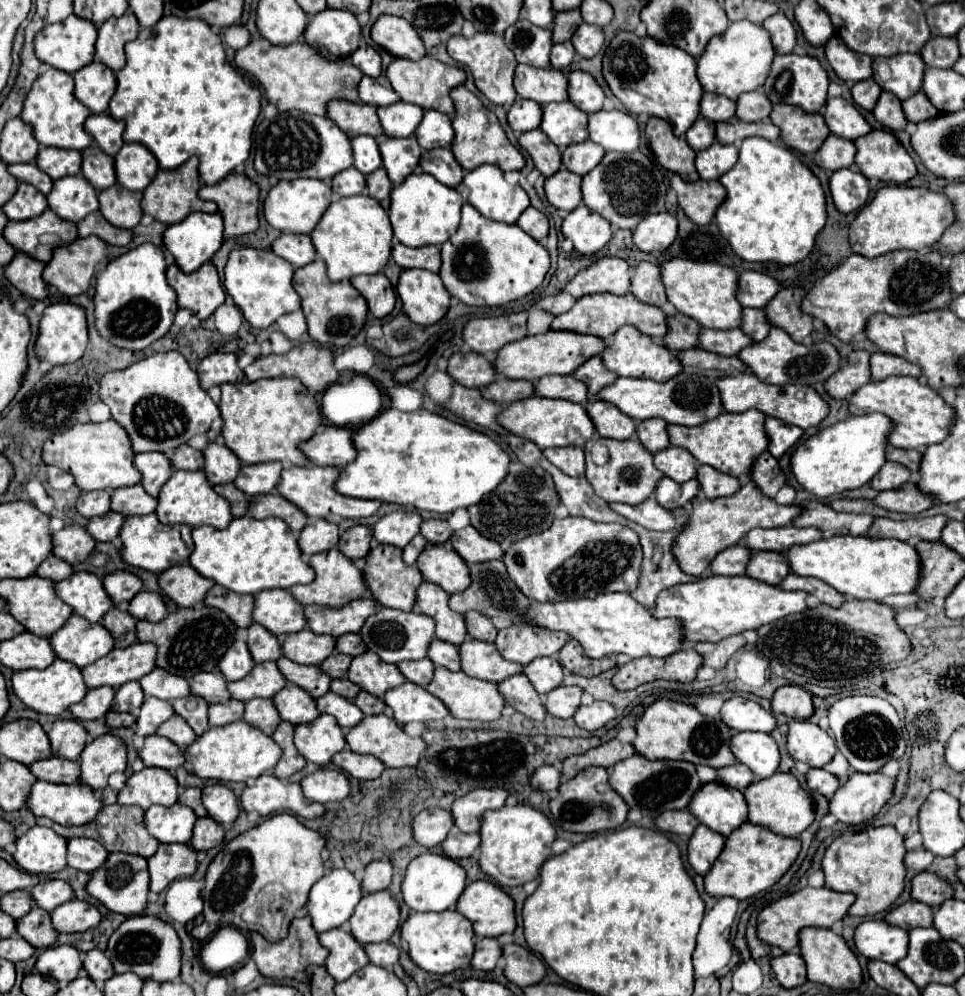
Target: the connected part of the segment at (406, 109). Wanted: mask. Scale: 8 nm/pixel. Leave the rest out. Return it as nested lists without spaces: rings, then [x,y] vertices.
[[[398,101],[394,105],[378,107],[378,119],[384,127],[384,133],[388,137],[410,137],[416,131],[416,125],[420,125],[420,117],[424,115],[424,109],[412,103]]]

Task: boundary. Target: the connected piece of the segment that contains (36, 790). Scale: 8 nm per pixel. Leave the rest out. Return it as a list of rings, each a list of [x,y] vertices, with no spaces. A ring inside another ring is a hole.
[[[36,781],[26,799],[26,809],[34,817],[48,817],[54,823],[72,827],[84,825],[102,809],[100,797],[86,785],[56,785]]]

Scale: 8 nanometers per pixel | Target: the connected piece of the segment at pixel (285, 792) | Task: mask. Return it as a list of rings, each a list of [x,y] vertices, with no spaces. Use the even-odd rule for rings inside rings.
[[[270,773],[260,775],[252,787],[246,787],[242,791],[240,805],[246,813],[256,811],[262,817],[278,811],[290,811],[300,817],[312,819],[324,813],[324,807],[320,803],[312,803],[302,795],[300,783],[290,783]]]

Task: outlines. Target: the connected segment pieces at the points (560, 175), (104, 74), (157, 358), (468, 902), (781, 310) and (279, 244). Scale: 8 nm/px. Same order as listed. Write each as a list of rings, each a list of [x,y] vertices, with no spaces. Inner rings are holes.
[[[566,169],[554,173],[552,177],[546,179],[546,197],[548,203],[554,205],[556,209],[566,209],[572,211],[582,203],[582,193],[580,193],[582,177],[576,173],[570,173]]]
[[[92,61],[74,73],[76,97],[92,111],[104,113],[116,89],[116,75],[102,61]]]
[[[168,351],[168,353],[154,353],[122,371],[112,371],[106,373],[100,379],[100,389],[98,389],[100,401],[104,401],[110,407],[112,419],[126,429],[128,439],[132,441],[132,451],[142,453],[142,451],[158,451],[170,455],[178,445],[186,443],[190,437],[198,433],[206,433],[210,429],[210,423],[220,417],[218,405],[208,397],[208,393],[200,387],[196,371],[190,369],[188,361],[178,353],[178,351]]]
[[[480,879],[468,883],[456,911],[474,923],[478,937],[498,937],[502,933],[514,933],[516,929],[514,899],[490,881]]]
[[[780,289],[776,297],[764,307],[770,325],[784,329],[794,341],[802,343],[812,333],[812,317],[804,315],[800,301],[804,297],[802,289]]]
[[[284,233],[272,243],[272,251],[288,263],[292,263],[294,269],[300,269],[316,259],[316,249],[312,245],[310,235]]]

